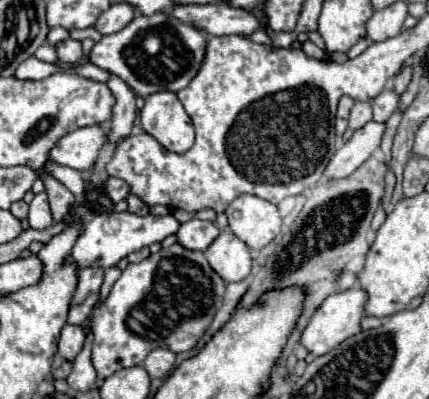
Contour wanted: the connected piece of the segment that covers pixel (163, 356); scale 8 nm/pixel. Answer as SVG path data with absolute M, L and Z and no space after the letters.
M155 348L143 362L143 368L151 378L165 378L175 364L175 354L167 348Z

